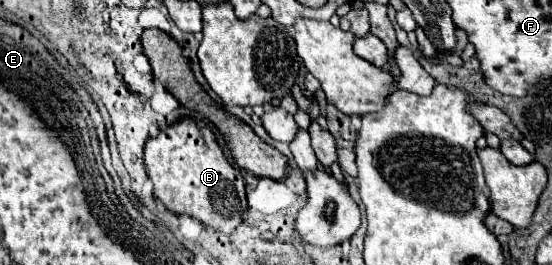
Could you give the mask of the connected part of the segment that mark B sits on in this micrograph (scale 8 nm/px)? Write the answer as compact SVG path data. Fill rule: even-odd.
M184 117L162 129L156 137L150 137L144 147L144 161L148 177L154 183L154 195L176 215L190 215L204 225L230 235L242 223L242 211L248 207L244 179L234 169L216 135L204 121Z

